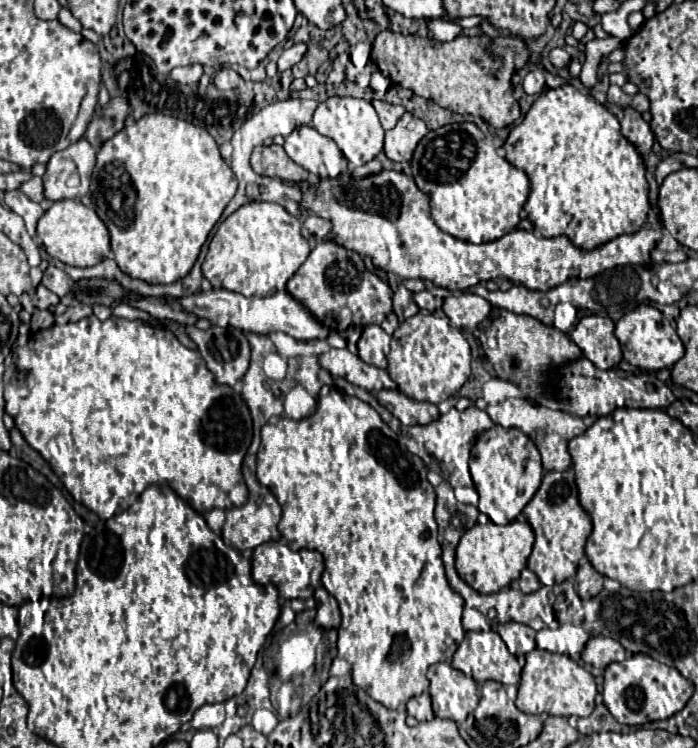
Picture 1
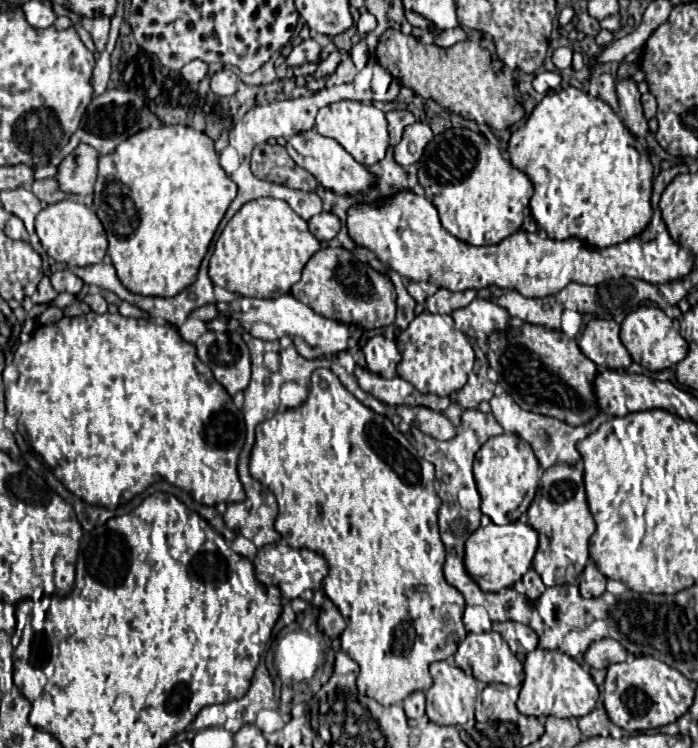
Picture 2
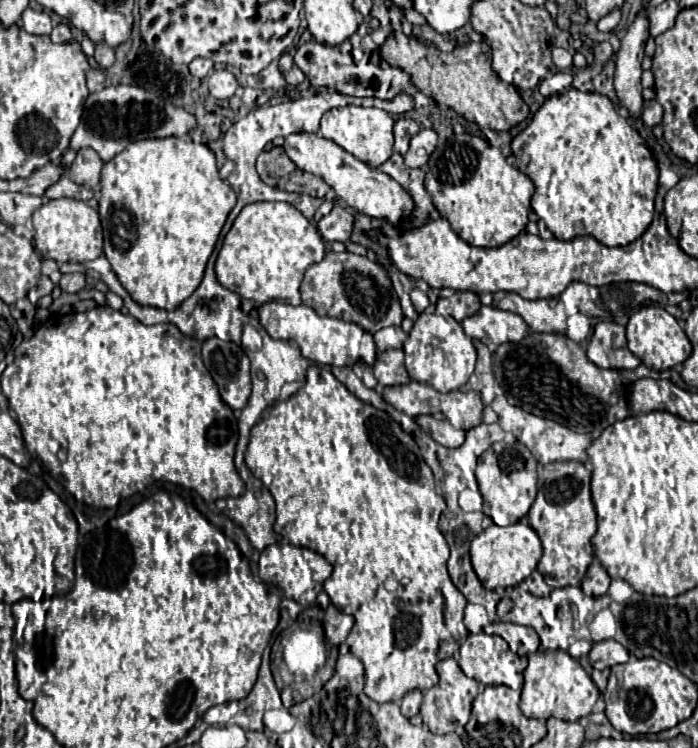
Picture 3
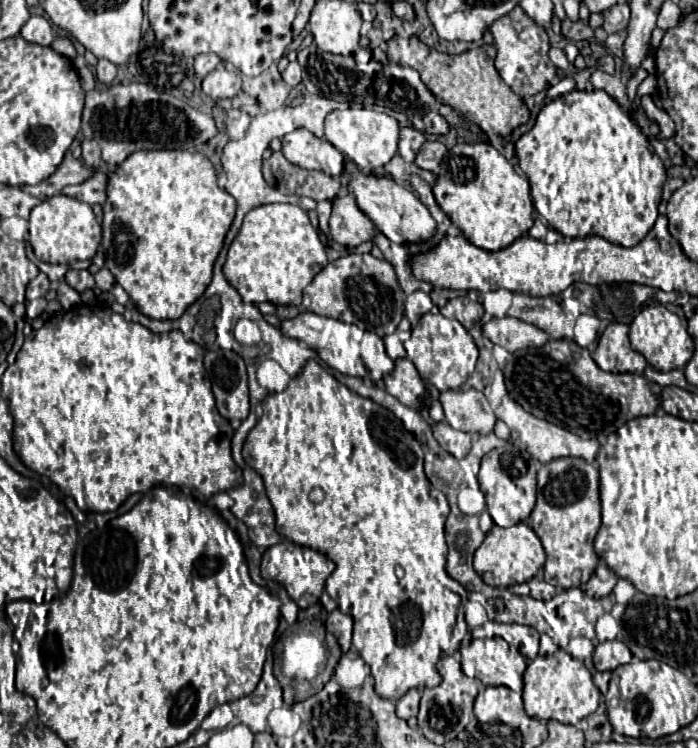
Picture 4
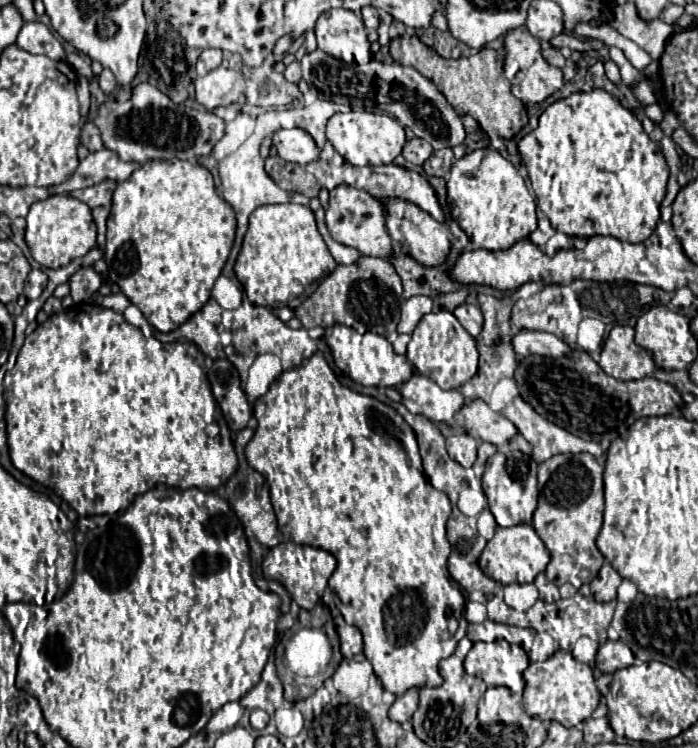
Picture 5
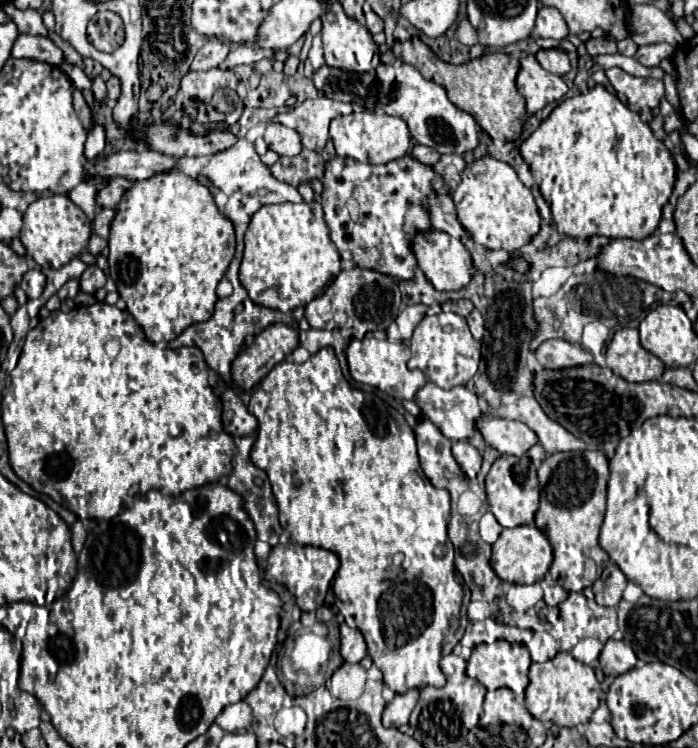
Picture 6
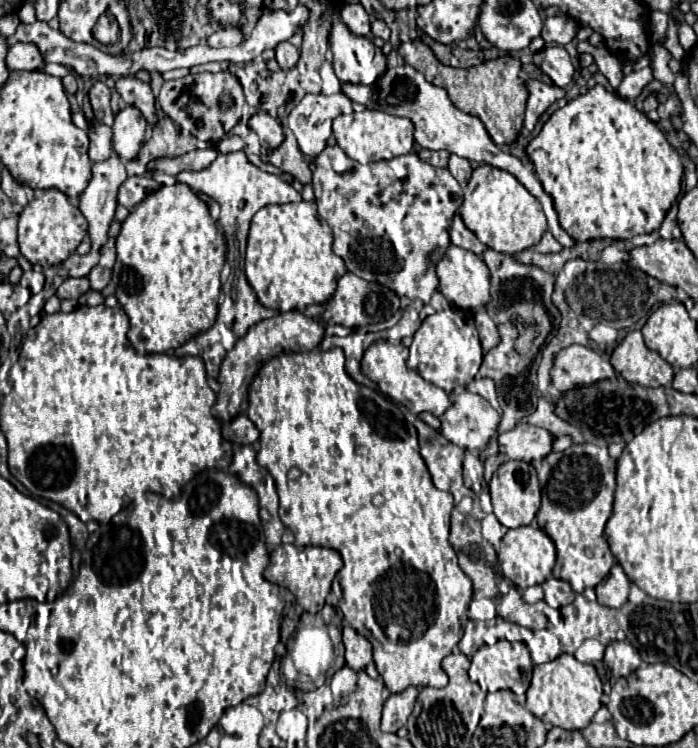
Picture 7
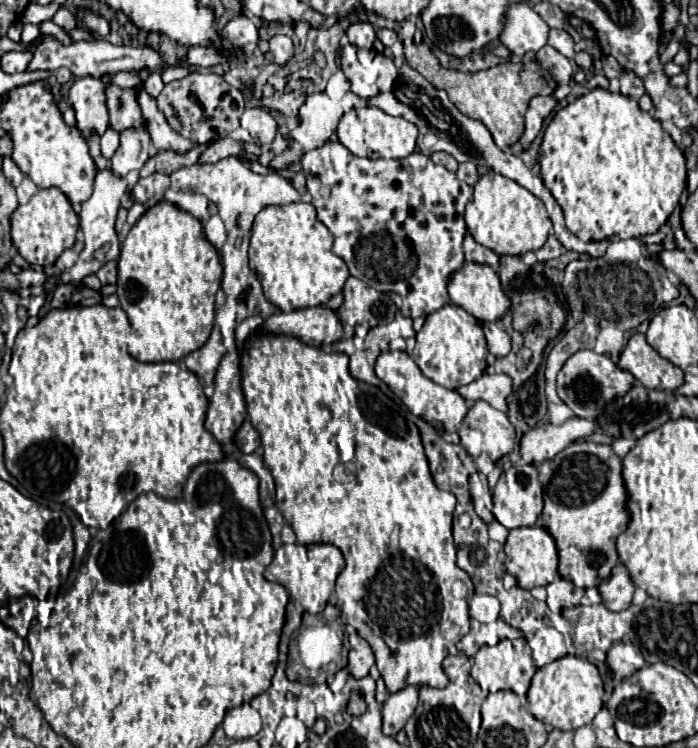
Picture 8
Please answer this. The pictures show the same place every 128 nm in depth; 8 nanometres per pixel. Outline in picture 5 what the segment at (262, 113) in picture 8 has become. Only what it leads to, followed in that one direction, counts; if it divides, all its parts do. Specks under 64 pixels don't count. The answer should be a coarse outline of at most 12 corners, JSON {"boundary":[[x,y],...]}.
{"boundary":[[278,130],[272,144],[294,164],[320,158],[314,138],[302,130]]}

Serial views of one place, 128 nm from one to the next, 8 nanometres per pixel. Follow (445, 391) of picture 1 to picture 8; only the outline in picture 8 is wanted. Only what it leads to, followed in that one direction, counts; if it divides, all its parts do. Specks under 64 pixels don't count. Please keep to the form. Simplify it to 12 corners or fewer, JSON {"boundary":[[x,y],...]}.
{"boundary":[[454,304],[426,318],[414,362],[450,390],[480,378],[480,320]]}

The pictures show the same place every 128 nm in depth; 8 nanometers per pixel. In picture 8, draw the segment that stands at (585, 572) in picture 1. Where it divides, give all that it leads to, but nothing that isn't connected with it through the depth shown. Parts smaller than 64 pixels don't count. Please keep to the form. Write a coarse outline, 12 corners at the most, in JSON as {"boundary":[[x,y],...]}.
{"boundary":[[616,564],[600,586],[602,604],[614,612],[632,602],[634,584]]}

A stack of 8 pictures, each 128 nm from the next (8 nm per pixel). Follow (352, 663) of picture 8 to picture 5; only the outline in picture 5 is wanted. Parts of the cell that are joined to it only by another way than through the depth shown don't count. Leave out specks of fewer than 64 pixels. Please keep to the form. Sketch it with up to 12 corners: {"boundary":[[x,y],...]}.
{"boundary":[[342,616],[334,618],[344,658],[362,652],[362,634],[346,624]]}

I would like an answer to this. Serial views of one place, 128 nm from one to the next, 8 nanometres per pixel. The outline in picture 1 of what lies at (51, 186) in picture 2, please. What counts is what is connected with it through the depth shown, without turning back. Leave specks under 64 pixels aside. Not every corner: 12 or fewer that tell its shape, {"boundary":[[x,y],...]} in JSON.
{"boundary":[[40,176],[22,182],[20,190],[34,202],[44,200]]}

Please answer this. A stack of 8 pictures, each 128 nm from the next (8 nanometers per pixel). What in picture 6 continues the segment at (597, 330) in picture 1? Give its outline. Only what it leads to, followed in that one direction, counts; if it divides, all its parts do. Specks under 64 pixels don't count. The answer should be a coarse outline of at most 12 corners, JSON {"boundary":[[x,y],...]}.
{"boundary":[[620,328],[606,366],[626,382],[658,380],[664,364],[640,346],[638,330]]}

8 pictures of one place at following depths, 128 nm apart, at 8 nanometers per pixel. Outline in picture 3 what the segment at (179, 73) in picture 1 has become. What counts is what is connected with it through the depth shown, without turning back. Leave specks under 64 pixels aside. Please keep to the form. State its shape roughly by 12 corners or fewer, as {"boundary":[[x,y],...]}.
{"boundary":[[194,58],[188,64],[192,76],[202,80],[212,70],[208,58]]}

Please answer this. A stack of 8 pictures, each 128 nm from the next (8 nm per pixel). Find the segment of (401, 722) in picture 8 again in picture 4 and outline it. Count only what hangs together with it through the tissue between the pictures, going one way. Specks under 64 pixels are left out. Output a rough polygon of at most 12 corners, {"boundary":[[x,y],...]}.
{"boundary":[[408,690],[396,704],[404,720],[418,714],[420,692]]}

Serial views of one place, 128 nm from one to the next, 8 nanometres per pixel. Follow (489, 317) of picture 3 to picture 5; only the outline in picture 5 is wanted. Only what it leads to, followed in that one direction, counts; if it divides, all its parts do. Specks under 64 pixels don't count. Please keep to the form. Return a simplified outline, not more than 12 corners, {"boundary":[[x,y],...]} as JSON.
{"boundary":[[518,330],[512,338],[516,356],[560,358],[570,346],[550,332]]}

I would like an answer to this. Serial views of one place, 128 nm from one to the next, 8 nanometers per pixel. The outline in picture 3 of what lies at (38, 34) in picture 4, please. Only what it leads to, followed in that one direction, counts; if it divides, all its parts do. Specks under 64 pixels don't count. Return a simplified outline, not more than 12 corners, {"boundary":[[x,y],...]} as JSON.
{"boundary":[[26,8],[20,22],[28,34],[50,34],[46,12]]}

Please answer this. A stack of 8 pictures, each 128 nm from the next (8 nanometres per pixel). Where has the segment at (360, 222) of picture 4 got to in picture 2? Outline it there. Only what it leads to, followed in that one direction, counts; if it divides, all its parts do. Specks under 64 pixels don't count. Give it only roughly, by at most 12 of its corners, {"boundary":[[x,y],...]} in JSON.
{"boundary":[[330,212],[312,216],[310,232],[320,240],[332,240],[340,220]]}

